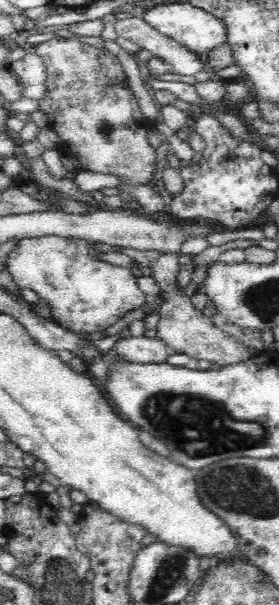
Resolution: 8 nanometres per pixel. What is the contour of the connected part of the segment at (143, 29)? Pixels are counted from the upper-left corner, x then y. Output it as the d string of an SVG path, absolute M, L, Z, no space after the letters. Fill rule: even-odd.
M132 17L124 20L113 20L116 35L132 41L139 48L150 51L154 57L164 59L173 66L173 72L182 76L193 76L206 70L207 64L196 53L184 48L172 38L159 34L146 25L143 18Z

